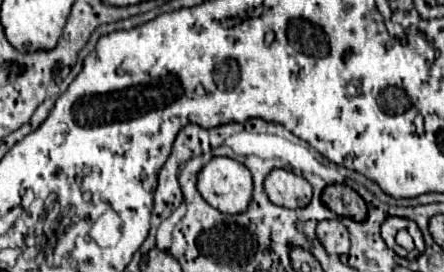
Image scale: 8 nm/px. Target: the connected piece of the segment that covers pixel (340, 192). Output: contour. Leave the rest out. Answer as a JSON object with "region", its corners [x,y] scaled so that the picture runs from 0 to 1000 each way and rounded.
{"region":[[[736,680],[723,710],[723,739],[764,798],[786,798],[795,813],[818,813],[827,798],[827,754],[818,724],[782,680]]]}

